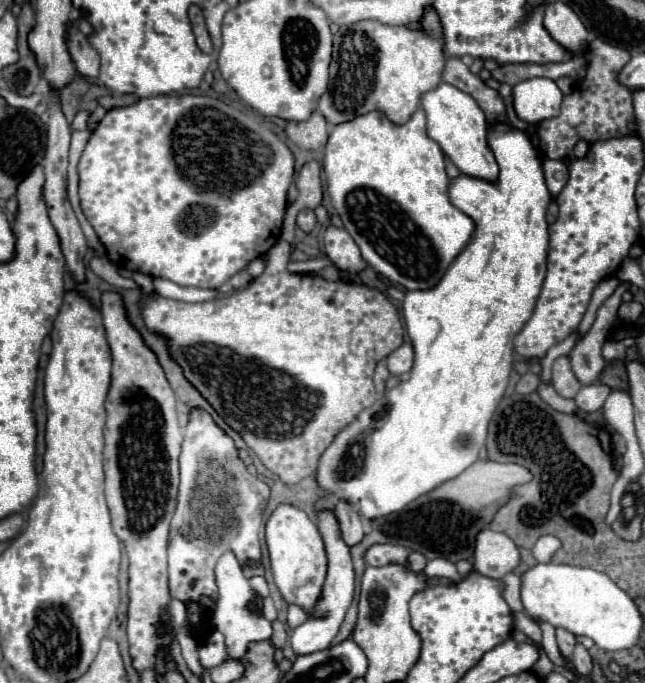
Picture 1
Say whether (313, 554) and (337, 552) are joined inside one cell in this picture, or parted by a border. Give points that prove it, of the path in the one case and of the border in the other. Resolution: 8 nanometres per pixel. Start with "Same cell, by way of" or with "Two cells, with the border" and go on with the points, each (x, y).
Two cells, with the border (308, 612), (310, 612), (318, 597), (320, 597), (327, 575), (325, 545), (314, 519)

